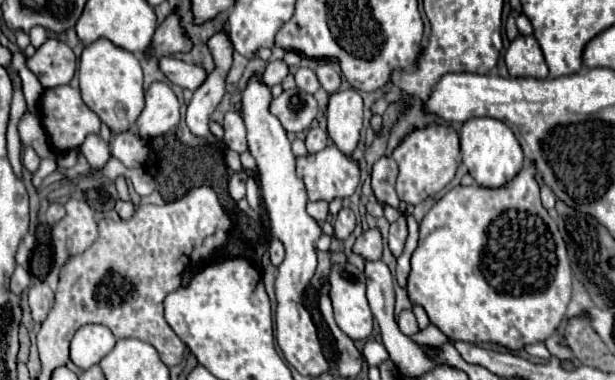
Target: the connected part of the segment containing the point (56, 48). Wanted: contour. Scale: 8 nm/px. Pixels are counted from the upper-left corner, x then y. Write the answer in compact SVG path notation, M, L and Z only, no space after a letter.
M49 37L35 55L27 59L27 67L37 75L43 87L57 87L73 79L77 59L65 41Z

